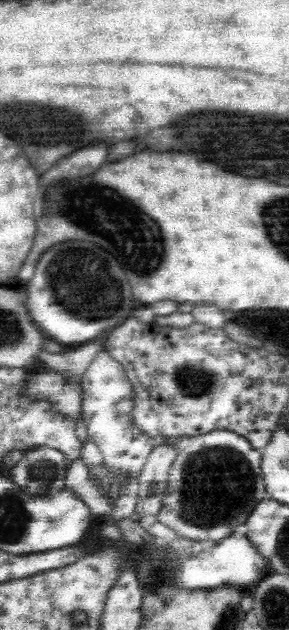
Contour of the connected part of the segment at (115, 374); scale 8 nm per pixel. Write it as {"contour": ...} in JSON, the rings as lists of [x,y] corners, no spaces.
{"contour":[[[106,350],[96,353],[80,382],[83,391],[81,415],[86,424],[87,437],[90,442],[98,446],[102,454],[101,466],[108,471],[110,479],[116,479],[124,486],[127,480],[139,478],[144,463],[156,448],[181,448],[184,445],[186,440],[183,437],[149,436],[133,423],[134,388],[130,385],[122,365]]]}

